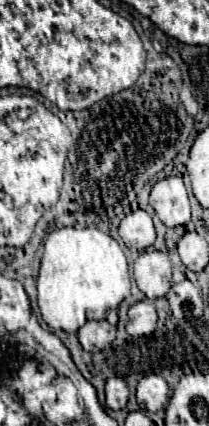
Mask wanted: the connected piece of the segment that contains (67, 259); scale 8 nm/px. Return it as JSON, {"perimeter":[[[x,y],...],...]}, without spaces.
{"perimeter":[[[62,227],[48,235],[38,273],[38,307],[48,327],[62,329],[66,333],[76,333],[78,327],[82,327],[88,319],[104,319],[108,309],[116,309],[126,299],[128,293],[130,293],[128,261],[118,241],[112,239],[108,233],[102,233],[96,227],[82,227],[82,229]]]}

